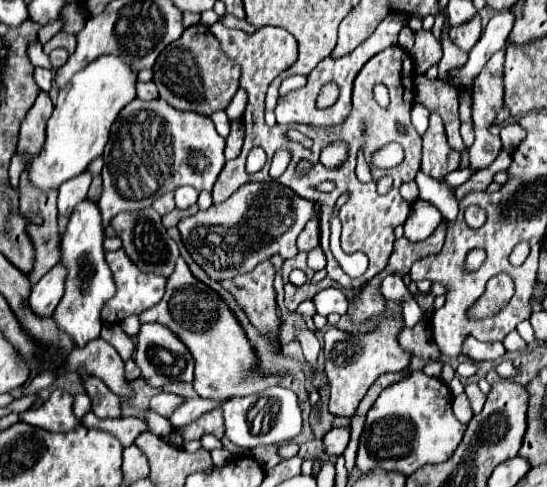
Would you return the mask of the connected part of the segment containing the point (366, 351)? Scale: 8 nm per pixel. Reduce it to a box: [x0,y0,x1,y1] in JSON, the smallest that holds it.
[324,319,410,415]

